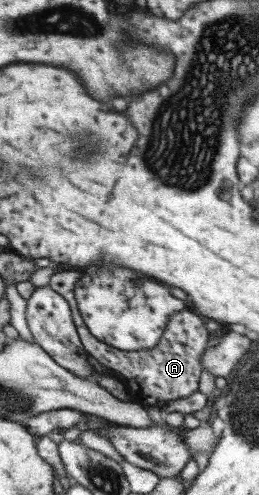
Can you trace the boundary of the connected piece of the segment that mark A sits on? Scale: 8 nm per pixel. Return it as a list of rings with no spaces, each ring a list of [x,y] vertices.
[[[65,268],[52,275],[49,285],[69,303],[73,323],[77,327],[79,339],[87,353],[109,368],[113,375],[126,385],[132,398],[143,407],[160,406],[167,400],[187,397],[197,391],[197,380],[201,370],[200,355],[207,343],[204,319],[192,311],[184,309],[169,318],[167,329],[164,330],[163,337],[155,347],[139,351],[118,350],[93,336],[78,310],[76,283],[83,274],[84,271],[78,268]]]

